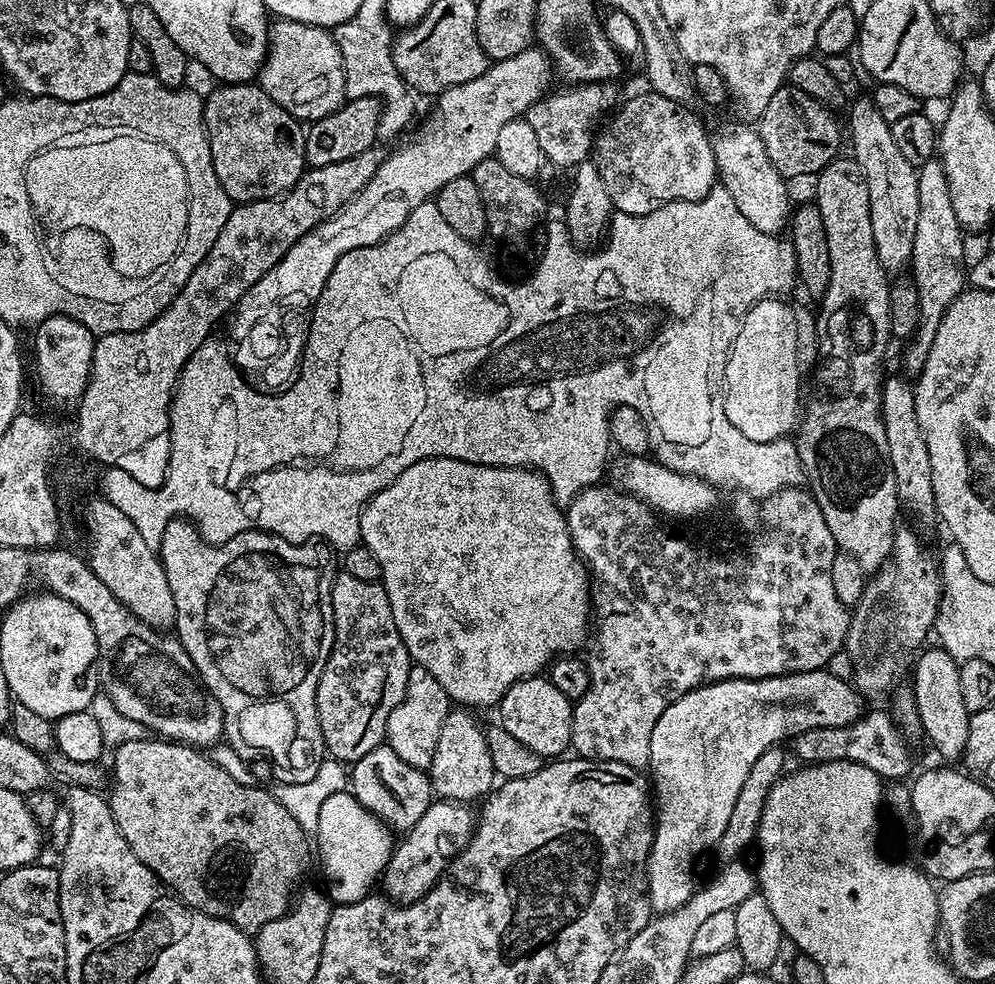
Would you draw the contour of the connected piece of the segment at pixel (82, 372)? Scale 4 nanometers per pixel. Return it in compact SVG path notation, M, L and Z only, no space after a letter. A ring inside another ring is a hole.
M64 315L47 316L44 321L35 325L36 337L32 340L32 360L36 363L36 380L40 383L40 392L56 404L72 404L88 391L88 382L92 379L92 359L97 337L74 317Z

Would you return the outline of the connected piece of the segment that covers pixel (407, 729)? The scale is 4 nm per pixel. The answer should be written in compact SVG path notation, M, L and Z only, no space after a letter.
M413 664L406 678L404 701L394 706L388 719L387 747L392 748L402 762L410 762L410 766L415 768L431 769L434 748L438 746L438 734L442 734L442 722L446 722L448 711L450 701L446 690L442 690L440 683L422 666Z

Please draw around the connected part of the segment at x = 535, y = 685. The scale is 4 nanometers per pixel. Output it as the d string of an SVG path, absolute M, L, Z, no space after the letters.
M528 676L506 690L498 705L498 720L514 738L518 738L518 742L522 742L522 746L534 750L541 758L560 758L569 751L572 742L572 705L573 701L548 678Z

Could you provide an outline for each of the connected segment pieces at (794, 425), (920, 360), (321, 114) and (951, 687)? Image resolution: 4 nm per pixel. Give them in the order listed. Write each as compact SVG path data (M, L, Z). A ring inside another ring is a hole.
M780 298L760 300L748 309L740 322L732 349L728 352L722 389L724 413L737 430L742 430L742 434L750 438L750 442L774 442L791 437L797 431L802 419L800 387L804 384L804 375L813 371L814 364L811 364L811 360L815 361L818 356L815 315L804 308L791 308L782 301Z
M938 158L919 165L918 178L918 227L914 234L914 250L910 261L910 276L918 290L918 326L916 333L903 345L904 368L909 377L919 376L926 358L930 358L930 346L934 346L934 334L950 310L954 298L966 288L966 260L964 264L965 229L961 228L954 206L950 203L950 186L946 182L946 170Z
M277 19L268 29L268 52L258 73L260 89L301 122L321 120L346 103L344 67L335 35L329 29Z
M941 646L927 648L925 647L915 657L916 664L914 660L914 667L910 672L910 676L912 674L912 681L910 681L912 696L916 699L918 706L918 718L923 735L928 735L929 742L940 751L940 756L944 759L941 761L956 762L963 757L966 734L970 734L970 722L968 721L970 713L962 702L962 689L958 682L960 664L956 663Z

